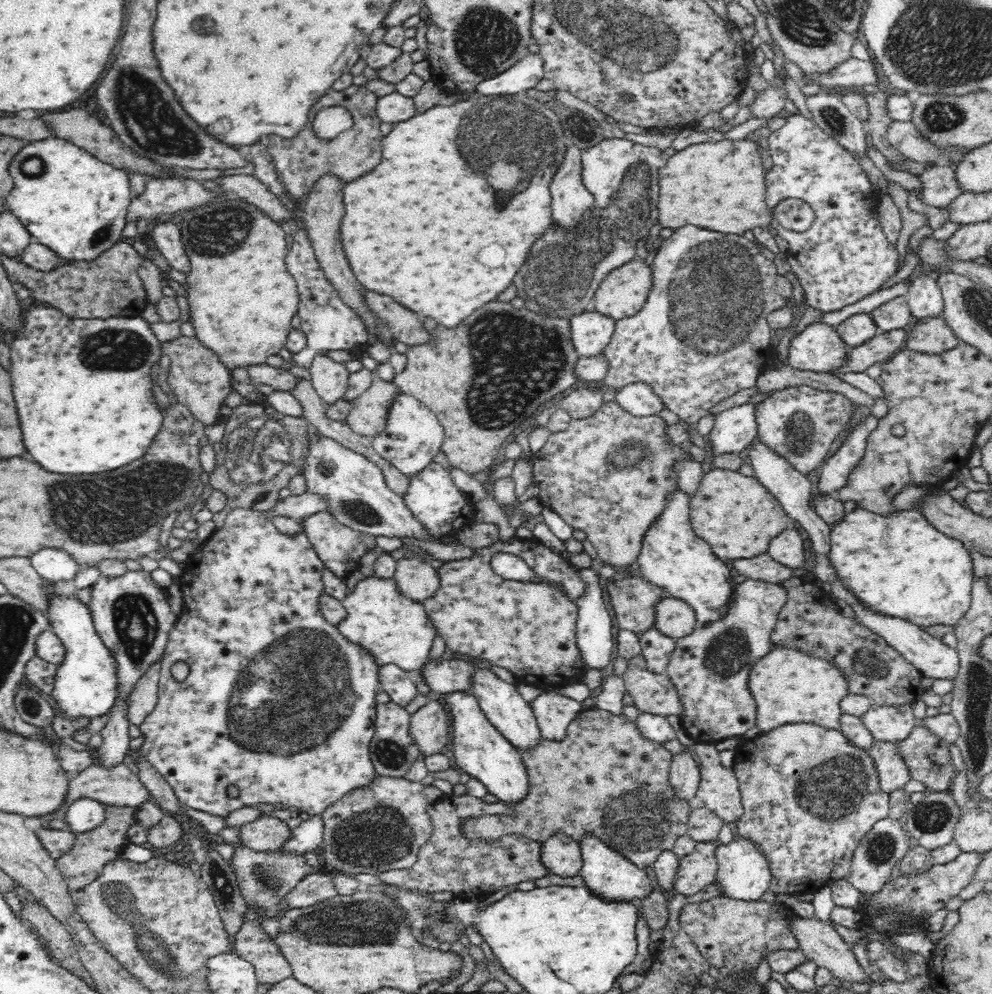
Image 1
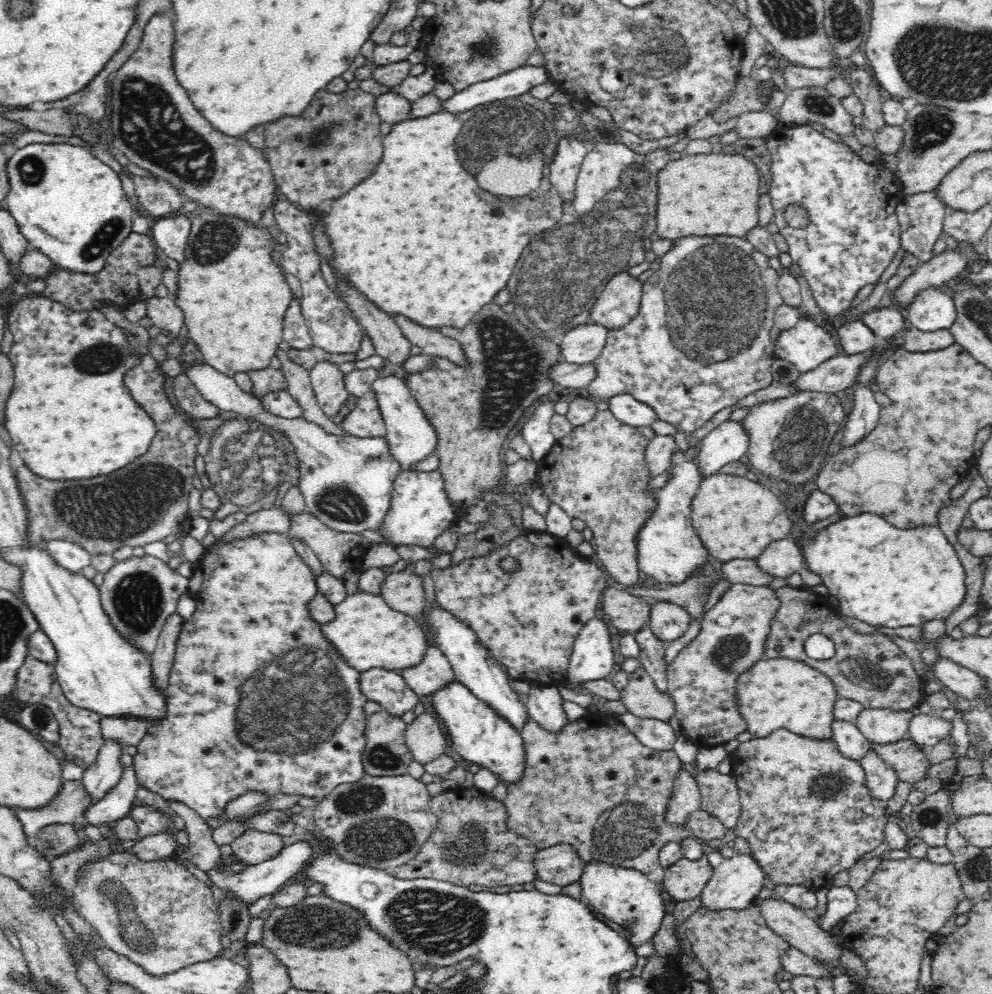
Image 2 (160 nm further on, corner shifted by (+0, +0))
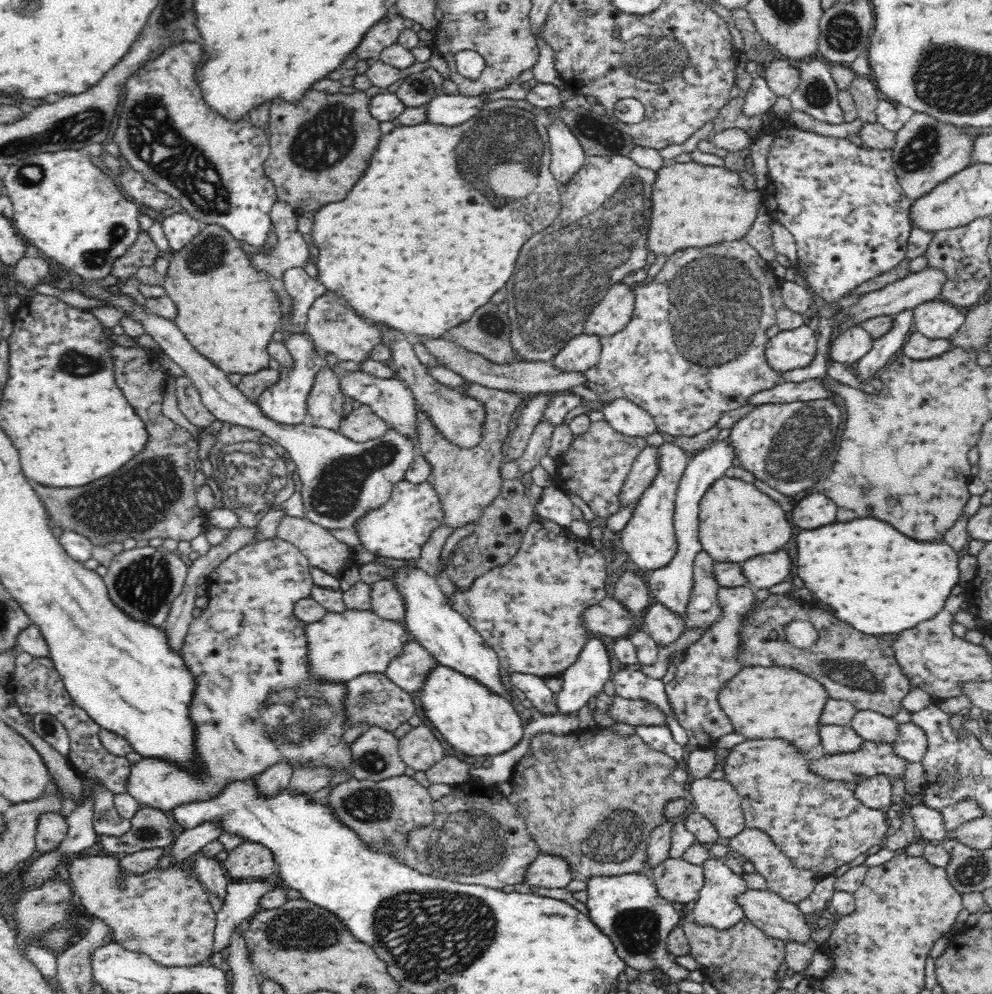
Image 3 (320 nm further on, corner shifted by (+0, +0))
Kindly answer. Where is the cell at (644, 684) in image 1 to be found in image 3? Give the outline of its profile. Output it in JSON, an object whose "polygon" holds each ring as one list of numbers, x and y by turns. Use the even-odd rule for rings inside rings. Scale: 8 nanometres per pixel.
{"polygon":[[614,694,608,715,616,722,636,725,666,725,666,714,648,700,633,700]]}

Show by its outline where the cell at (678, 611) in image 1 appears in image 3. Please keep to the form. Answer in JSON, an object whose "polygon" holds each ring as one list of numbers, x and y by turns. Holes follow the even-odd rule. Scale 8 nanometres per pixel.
{"polygon":[[660,602,649,604,644,617,642,630,648,632,661,646,668,646,678,640,687,630,684,617]]}

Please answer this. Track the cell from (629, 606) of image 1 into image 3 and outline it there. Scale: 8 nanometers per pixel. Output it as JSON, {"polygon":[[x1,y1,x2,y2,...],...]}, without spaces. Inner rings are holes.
{"polygon":[[605,596,598,604,585,611,585,624,589,634,622,638,636,626,636,614,616,597]]}

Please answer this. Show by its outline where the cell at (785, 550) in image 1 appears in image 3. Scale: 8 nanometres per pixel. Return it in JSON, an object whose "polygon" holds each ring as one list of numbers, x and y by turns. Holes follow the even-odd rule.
{"polygon":[[780,548,770,554,754,556,746,562,742,562,742,569,748,577,748,587,756,589,768,589,775,584,784,582,788,574,792,572,794,562,788,550]]}

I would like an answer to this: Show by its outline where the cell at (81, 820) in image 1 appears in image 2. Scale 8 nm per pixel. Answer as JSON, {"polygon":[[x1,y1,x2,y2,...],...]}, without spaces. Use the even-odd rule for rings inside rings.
{"polygon":[[123,767,123,774,116,789,92,803,92,806,87,807,81,816,84,817,87,825,106,829,108,824,130,815,137,803,135,794,138,786,138,779,136,779,133,767]]}

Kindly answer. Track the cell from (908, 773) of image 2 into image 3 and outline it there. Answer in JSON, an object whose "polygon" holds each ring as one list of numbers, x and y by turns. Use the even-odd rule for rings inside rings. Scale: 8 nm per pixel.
{"polygon":[[864,741,862,747,854,753,827,754,813,760,813,769,828,779,845,780,853,787,859,780,872,776,874,773,886,773,893,778,904,778,908,768,908,761,899,756,894,743,876,743]]}

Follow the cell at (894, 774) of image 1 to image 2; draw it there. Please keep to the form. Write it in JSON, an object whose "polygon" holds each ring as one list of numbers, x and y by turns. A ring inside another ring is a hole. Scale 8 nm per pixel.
{"polygon":[[872,748,866,756,858,760,866,775,866,785,874,797,889,800,894,796,896,784,901,780,894,767,886,763]]}

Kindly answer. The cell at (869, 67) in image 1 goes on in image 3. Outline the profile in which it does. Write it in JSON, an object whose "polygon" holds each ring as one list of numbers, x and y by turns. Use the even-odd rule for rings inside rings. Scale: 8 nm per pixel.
{"polygon":[[776,60,760,70,776,96,790,96,800,86,800,69,789,60]]}

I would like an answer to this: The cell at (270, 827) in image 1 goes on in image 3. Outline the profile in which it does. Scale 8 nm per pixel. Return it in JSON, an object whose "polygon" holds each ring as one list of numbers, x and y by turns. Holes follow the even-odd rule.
{"polygon":[[243,840,222,862,233,879,267,879,278,875,274,853,265,844]]}

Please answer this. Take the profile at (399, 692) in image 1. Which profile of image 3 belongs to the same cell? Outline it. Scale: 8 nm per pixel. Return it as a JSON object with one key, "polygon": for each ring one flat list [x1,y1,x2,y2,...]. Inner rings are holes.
{"polygon":[[366,672,348,680,347,714,349,724,378,725,383,729,395,730,416,715,412,696,399,688,385,673]]}

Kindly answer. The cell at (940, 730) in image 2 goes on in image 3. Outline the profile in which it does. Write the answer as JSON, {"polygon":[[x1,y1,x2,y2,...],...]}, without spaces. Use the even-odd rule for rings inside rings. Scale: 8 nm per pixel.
{"polygon":[[911,721,901,725,894,744,896,753,908,762,921,762,928,753,926,731]]}

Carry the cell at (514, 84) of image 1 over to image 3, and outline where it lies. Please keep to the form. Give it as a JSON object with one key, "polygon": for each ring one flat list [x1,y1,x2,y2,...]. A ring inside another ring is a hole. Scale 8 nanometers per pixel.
{"polygon":[[490,91,477,95,444,95,441,93,428,102,428,118,432,123,454,126,474,117,490,98]]}

